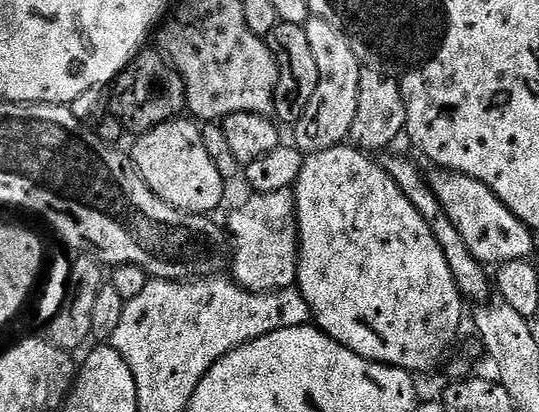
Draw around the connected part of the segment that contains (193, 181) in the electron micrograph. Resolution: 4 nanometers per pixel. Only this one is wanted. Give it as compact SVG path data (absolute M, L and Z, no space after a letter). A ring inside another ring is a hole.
M178 118L155 126L136 137L137 145L131 151L133 165L145 184L163 202L180 212L213 214L225 196L227 181L215 170L215 162L203 147L201 128L192 119Z

